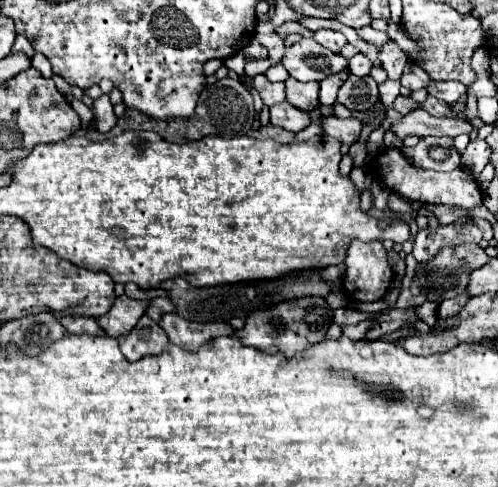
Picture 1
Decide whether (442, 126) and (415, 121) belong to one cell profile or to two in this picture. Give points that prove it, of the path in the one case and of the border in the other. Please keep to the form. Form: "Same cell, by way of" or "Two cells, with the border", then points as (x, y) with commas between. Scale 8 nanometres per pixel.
Same cell, by way of (425, 119)

